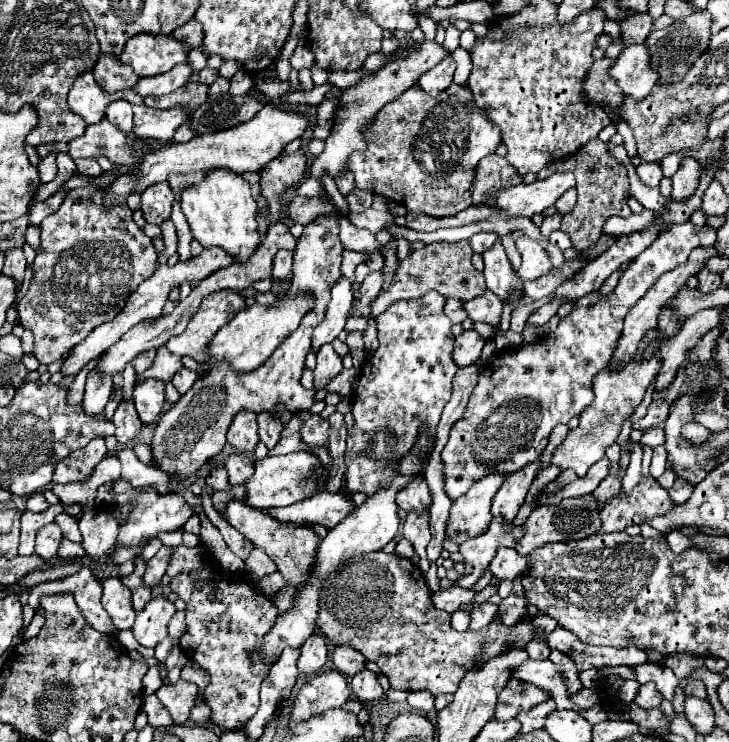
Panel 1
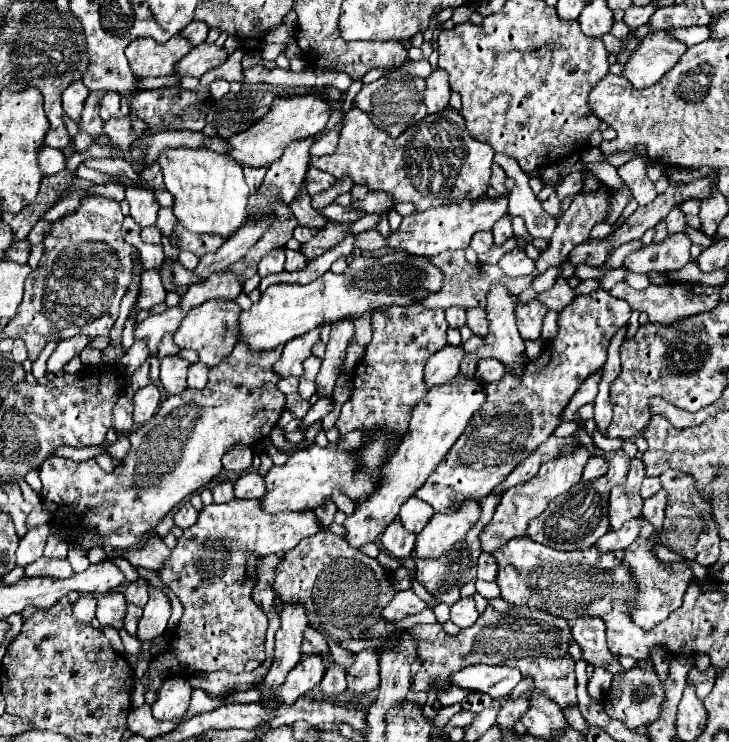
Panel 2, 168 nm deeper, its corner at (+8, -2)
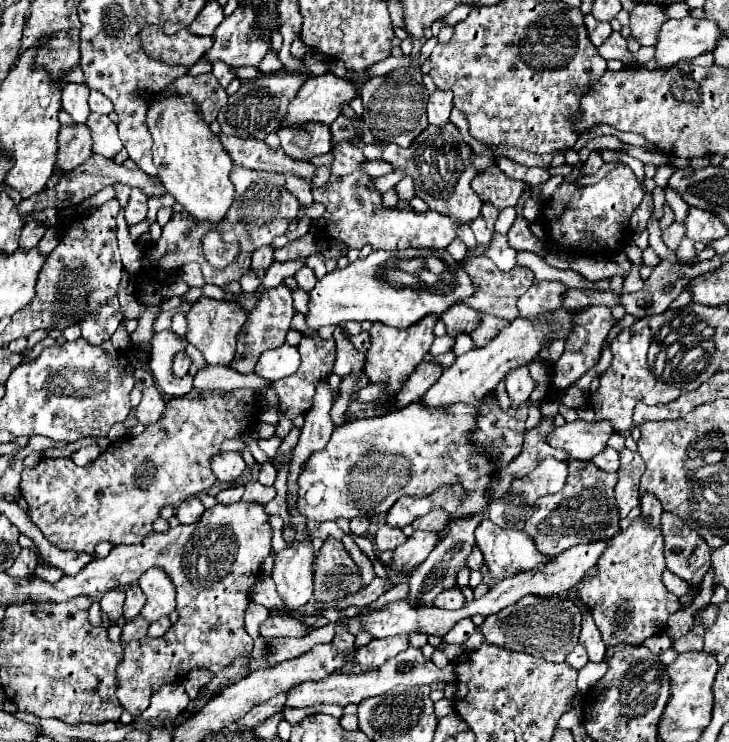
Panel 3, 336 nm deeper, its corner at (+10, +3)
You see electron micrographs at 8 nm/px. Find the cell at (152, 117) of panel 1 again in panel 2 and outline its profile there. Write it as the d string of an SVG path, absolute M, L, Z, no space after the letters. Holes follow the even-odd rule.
M131 114L111 118L103 126L103 134L107 134L117 148L125 148L127 150L131 140L135 140L135 132L131 132Z

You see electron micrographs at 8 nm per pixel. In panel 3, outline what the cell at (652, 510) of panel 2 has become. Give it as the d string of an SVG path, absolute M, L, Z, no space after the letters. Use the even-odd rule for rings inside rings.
M639 517L625 531L619 531L617 537L607 543L607 549L597 561L599 573L579 583L577 589L581 601L591 611L605 645L643 645L647 637L665 629L667 617L681 609L681 605L679 597L669 593L661 581L665 571L661 531L649 527L643 517Z

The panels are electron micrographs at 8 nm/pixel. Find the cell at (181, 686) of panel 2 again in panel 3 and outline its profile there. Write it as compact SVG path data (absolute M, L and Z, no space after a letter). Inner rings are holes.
M169 683L151 695L151 705L143 711L141 719L147 723L175 719L185 711L189 701L191 699L181 683Z

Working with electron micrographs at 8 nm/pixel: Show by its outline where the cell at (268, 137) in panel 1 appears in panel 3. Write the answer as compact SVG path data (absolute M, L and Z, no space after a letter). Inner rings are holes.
M333 73L311 77L289 103L283 125L299 125L307 121L331 125L341 115L341 107L349 105L355 97L359 97L359 91L347 79Z

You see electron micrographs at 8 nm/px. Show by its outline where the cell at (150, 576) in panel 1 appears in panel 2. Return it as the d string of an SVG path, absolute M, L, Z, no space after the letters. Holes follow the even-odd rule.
M139 578L135 582L131 582L125 590L125 598L137 606L145 606L149 596L149 582L145 578Z

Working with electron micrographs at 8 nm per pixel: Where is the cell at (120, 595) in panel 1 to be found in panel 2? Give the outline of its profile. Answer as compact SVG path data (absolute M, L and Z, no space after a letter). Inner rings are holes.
M107 592L99 596L97 620L101 622L101 626L111 626L115 630L121 630L125 620L125 596L121 592Z

